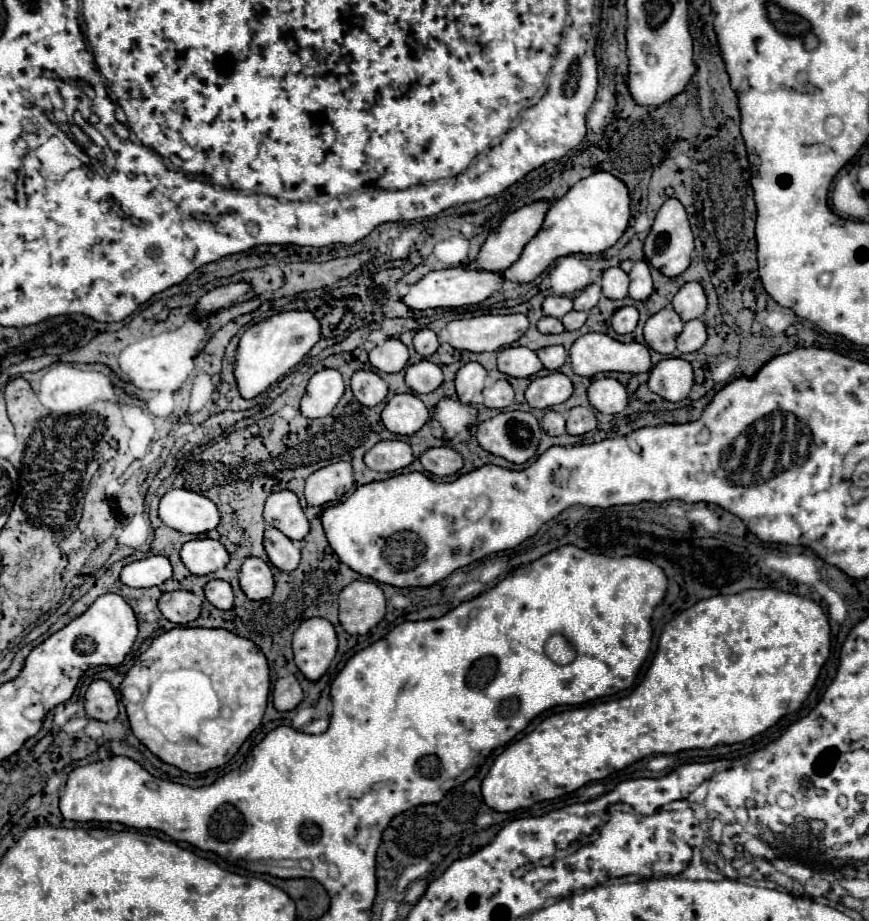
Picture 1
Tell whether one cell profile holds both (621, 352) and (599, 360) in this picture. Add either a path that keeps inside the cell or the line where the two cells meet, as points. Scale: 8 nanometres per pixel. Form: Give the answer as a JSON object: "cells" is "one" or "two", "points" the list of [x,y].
{"cells":"one","points":[[602,363]]}

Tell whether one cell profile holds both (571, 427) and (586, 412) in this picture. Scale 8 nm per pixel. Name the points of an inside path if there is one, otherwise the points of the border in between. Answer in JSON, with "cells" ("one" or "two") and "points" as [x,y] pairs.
{"cells":"one","points":[[570,421]]}

